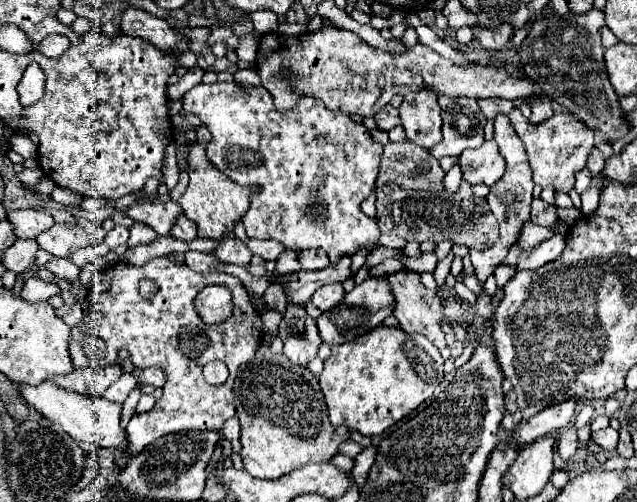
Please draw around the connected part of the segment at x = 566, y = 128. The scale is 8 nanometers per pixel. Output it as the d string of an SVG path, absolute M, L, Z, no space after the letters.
M513 109L509 113L509 121L525 145L527 159L533 171L533 181L541 187L553 185L555 189L567 193L575 185L575 173L585 169L587 157L595 147L593 129L585 127L585 123L575 119L571 113L555 113L539 125L529 125L527 119L521 115L521 111Z

